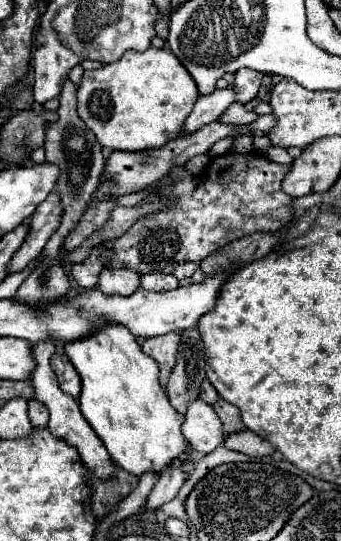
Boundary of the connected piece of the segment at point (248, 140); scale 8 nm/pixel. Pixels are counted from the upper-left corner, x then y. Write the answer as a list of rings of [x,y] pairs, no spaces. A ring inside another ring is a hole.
[[[246,133],[246,135],[242,135],[242,137],[236,137],[232,149],[234,149],[236,153],[242,153],[242,155],[252,153],[252,135]]]

